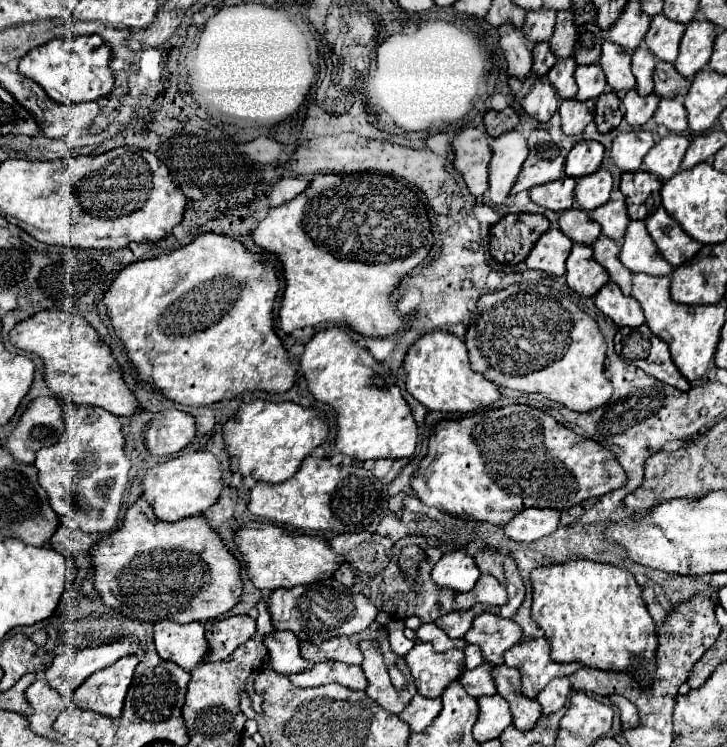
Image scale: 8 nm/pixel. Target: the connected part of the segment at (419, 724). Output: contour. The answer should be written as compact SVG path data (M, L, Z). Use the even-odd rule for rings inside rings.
M414 695L406 709L400 713L400 719L408 723L410 731L424 731L442 711L442 699L426 699L422 695Z

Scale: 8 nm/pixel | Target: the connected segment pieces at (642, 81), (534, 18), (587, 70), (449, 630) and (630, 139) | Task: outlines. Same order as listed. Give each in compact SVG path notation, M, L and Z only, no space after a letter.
M638 47L632 53L632 73L636 77L636 91L640 95L652 93L652 71L654 71L656 59L652 53L648 53L646 47Z
M544 9L530 11L530 13L526 13L522 33L526 35L530 45L544 43L554 33L554 21L556 21L556 13L552 13L552 11L544 11Z
M582 65L576 67L574 79L578 83L578 101L588 101L588 99L598 99L606 91L606 77L598 65Z
M474 609L470 611L462 611L462 613L448 613L446 617L440 617L438 621L434 621L448 637L464 637L474 621L478 613L474 613Z
M648 131L620 133L610 149L610 159L620 171L638 171L644 155L652 149L654 137Z

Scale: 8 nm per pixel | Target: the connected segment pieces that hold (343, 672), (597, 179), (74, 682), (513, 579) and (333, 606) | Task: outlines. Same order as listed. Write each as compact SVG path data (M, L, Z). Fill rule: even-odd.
M338 661L316 663L306 673L296 673L294 677L290 677L290 681L298 687L318 687L328 683L340 683L348 689L358 689L358 691L364 691L368 687L368 679L364 677L360 665L348 665Z
M598 169L592 175L580 177L576 181L574 199L580 205L580 209L592 211L592 209L596 209L598 205L602 205L610 199L610 191L612 191L610 173L606 169Z
M126 637L126 639L114 641L110 645L100 645L100 647L78 651L74 663L62 675L62 685L58 687L58 693L66 699L68 707L74 707L72 693L74 693L74 689L78 689L84 683L86 677L90 677L90 673L106 669L112 663L116 663L118 659L136 655L138 651L140 651L140 645L134 637Z
M482 551L476 555L476 565L482 575L492 575L508 593L508 603L500 607L500 617L514 617L524 599L524 585L518 575L518 567L512 557L498 551Z
M322 579L290 589L274 589L266 603L274 631L292 631L300 641L314 645L332 637L356 635L364 631L378 615L378 609L374 609L374 605L370 605L362 593L352 593L334 579Z

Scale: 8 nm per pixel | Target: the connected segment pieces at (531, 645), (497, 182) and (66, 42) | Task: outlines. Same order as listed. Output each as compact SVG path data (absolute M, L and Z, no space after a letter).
M530 639L514 645L504 655L506 665L516 667L522 673L522 691L534 699L554 677L572 675L580 663L556 663L550 659L550 643L542 639Z
M510 131L492 141L492 159L488 167L488 197L492 203L502 205L508 197L524 159L528 157L526 137L520 131Z
M82 35L82 37L68 37L68 39L54 39L38 49L26 53L20 63L18 71L32 81L36 81L52 101L58 103L82 103L82 101L96 101L110 93L114 87L114 75L110 71L110 47L102 41L100 35Z

